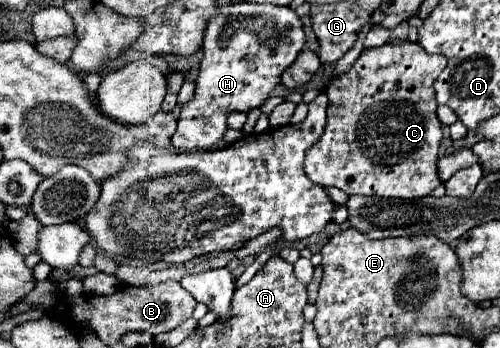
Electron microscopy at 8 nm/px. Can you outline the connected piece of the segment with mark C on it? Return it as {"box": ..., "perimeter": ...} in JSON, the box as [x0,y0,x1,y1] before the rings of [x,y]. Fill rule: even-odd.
{"box":[304,40,446,198],"perimeter":[[[410,40],[406,42],[388,42],[384,46],[378,48],[366,48],[358,60],[352,64],[352,68],[340,76],[334,76],[330,80],[330,86],[326,86],[326,96],[328,96],[328,124],[326,130],[320,138],[320,142],[316,142],[316,146],[312,146],[312,150],[308,150],[306,160],[304,160],[304,170],[306,176],[324,188],[340,188],[342,192],[346,192],[348,196],[352,194],[362,194],[362,196],[378,196],[378,198],[424,198],[428,196],[434,188],[440,186],[440,178],[438,178],[438,170],[436,170],[436,160],[438,160],[438,148],[440,148],[440,140],[442,140],[442,124],[436,116],[436,108],[438,102],[434,98],[434,88],[432,84],[436,82],[436,78],[442,74],[442,70],[446,68],[446,58],[444,56],[430,56],[424,52],[424,48],[420,44],[414,44]]]}

